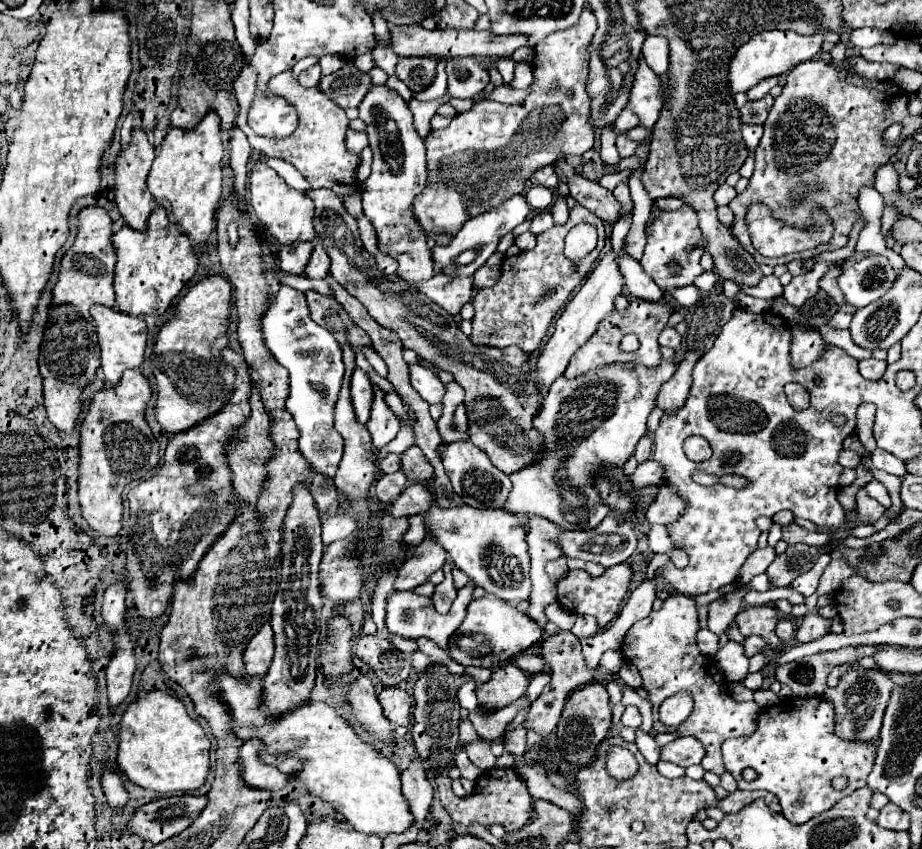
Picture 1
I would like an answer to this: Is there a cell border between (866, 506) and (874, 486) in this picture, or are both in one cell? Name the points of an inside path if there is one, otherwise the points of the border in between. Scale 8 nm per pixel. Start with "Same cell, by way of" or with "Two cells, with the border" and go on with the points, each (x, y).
Two cells, with the border (865, 488), (865, 491), (867, 491), (867, 493), (871, 497), (873, 497), (873, 499), (876, 499), (883, 507), (886, 508)

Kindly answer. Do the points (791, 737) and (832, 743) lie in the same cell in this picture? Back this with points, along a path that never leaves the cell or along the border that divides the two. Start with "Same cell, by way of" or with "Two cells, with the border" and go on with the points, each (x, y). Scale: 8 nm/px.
Same cell, by way of (812, 741)

